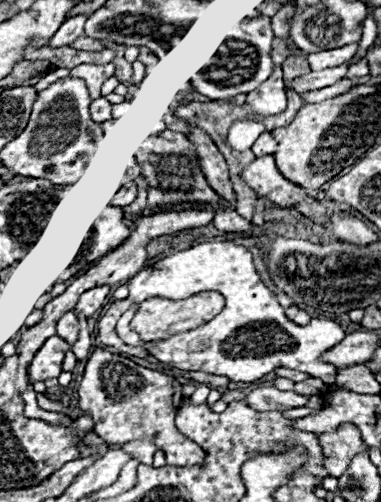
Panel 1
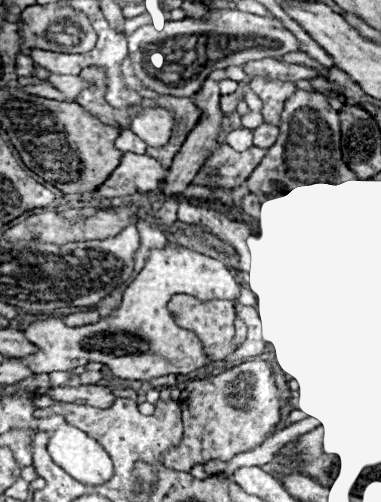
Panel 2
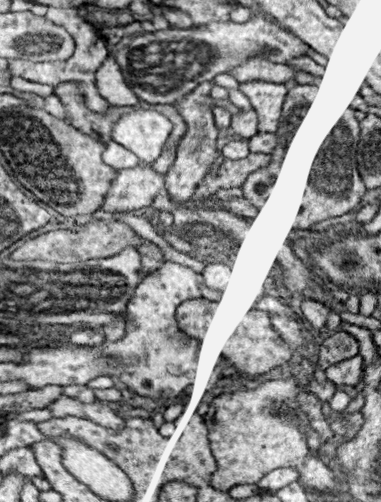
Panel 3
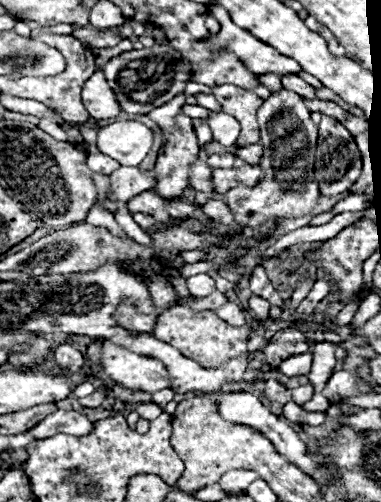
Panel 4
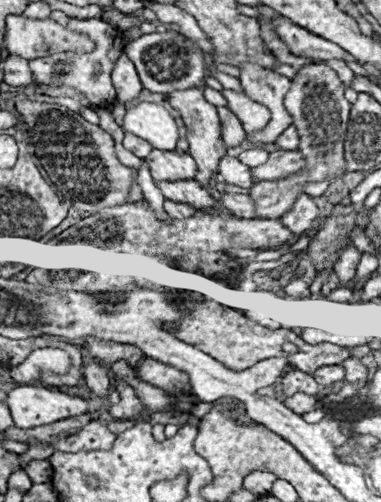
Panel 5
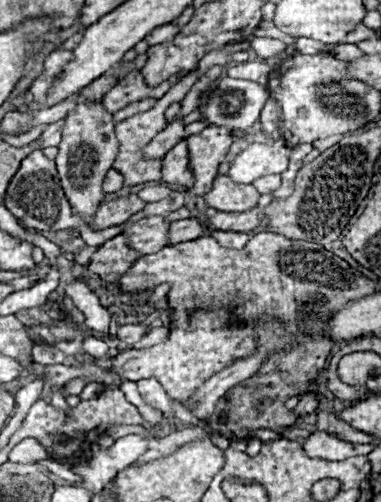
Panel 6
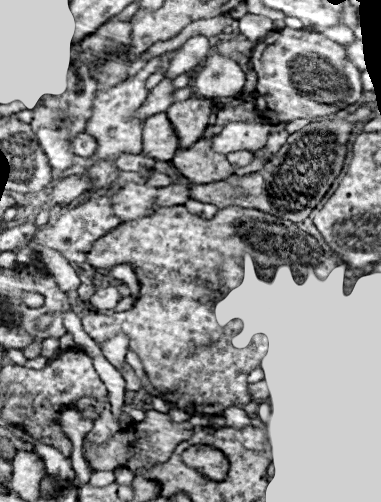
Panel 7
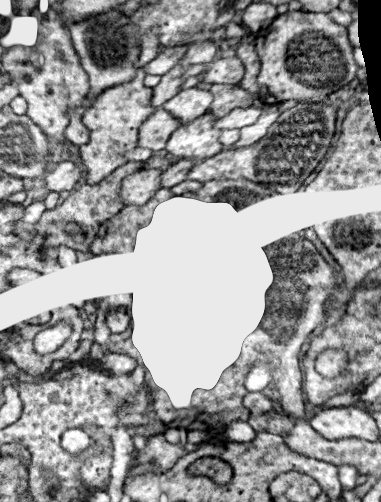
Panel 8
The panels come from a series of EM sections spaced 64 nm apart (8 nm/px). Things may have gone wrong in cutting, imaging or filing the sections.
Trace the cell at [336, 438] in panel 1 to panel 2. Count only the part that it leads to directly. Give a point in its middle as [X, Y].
[19, 443]

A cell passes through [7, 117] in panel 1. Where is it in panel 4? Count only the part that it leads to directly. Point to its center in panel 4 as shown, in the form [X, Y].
[339, 162]

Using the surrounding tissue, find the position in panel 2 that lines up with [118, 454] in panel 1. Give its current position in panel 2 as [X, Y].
[236, 467]

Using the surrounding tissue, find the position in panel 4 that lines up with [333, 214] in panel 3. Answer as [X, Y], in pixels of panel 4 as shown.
[292, 219]

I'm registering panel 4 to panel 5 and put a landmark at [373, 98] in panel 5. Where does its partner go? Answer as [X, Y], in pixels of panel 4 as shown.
[341, 122]

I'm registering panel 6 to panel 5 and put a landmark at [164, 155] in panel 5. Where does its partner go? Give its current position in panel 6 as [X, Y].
[242, 190]

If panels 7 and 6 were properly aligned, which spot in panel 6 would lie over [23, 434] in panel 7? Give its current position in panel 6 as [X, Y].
[62, 471]

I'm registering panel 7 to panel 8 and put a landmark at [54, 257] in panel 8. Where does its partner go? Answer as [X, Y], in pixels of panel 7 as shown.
[50, 274]

